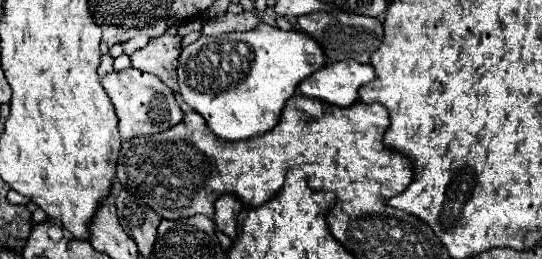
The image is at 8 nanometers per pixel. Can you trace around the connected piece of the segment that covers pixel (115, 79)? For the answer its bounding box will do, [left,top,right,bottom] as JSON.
[102,68,182,140]

